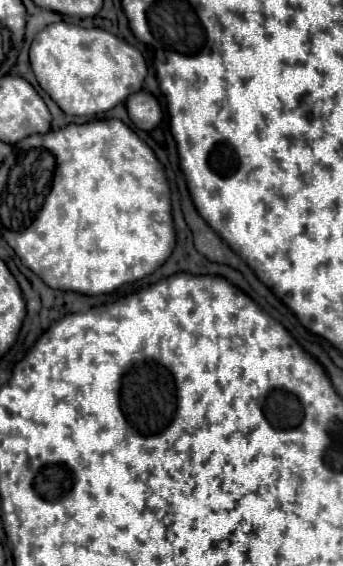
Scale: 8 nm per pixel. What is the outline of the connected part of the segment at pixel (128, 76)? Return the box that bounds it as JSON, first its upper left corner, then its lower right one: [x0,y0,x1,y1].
[29,23,147,115]

